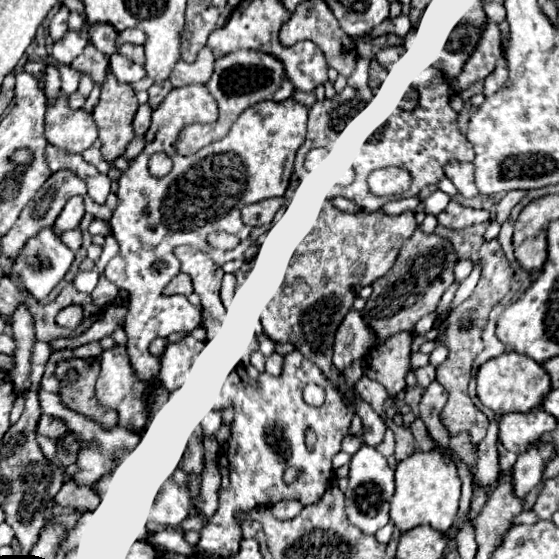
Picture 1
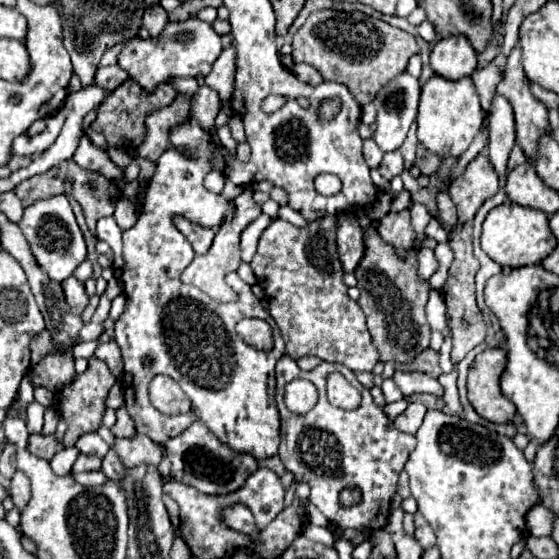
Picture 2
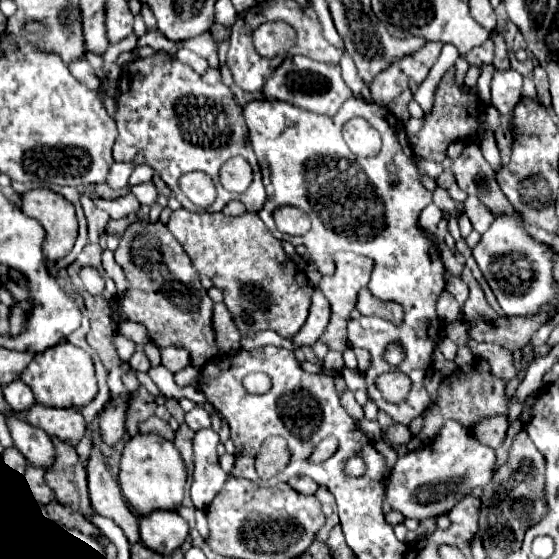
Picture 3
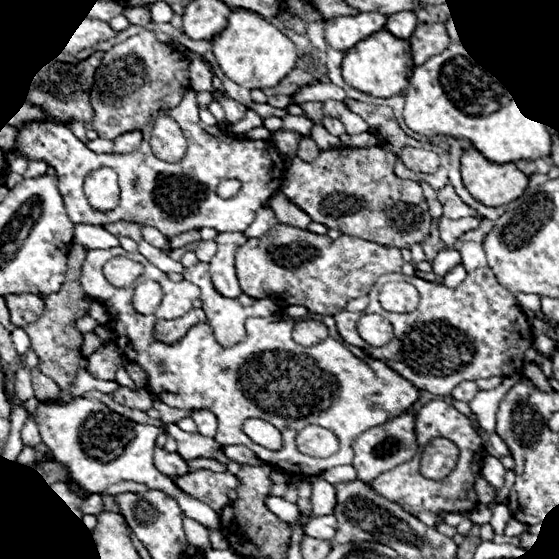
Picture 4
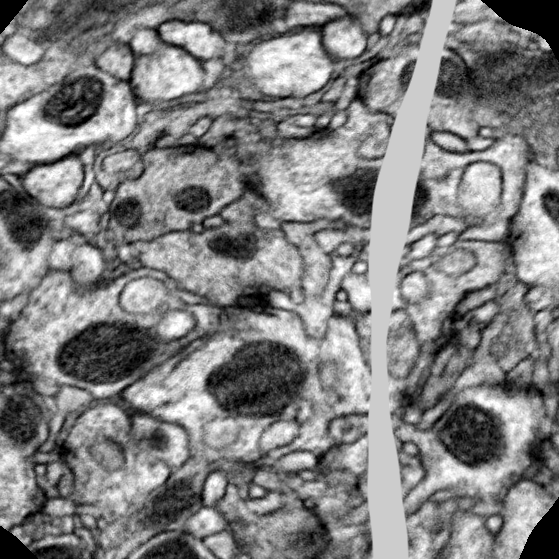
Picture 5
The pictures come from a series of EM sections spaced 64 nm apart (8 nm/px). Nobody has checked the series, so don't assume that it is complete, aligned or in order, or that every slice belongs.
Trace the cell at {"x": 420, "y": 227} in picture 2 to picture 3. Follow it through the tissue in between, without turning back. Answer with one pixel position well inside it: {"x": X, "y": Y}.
{"x": 165, "y": 381}

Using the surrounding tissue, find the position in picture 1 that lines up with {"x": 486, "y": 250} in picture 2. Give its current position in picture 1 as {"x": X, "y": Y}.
{"x": 484, "y": 364}

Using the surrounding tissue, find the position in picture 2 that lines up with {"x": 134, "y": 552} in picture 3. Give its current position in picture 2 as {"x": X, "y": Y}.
{"x": 484, "y": 48}

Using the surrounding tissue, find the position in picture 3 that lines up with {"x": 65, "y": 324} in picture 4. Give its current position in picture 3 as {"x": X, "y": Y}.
{"x": 471, "y": 386}

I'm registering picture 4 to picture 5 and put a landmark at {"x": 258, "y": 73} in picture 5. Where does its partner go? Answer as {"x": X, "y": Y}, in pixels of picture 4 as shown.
{"x": 286, "y": 64}

